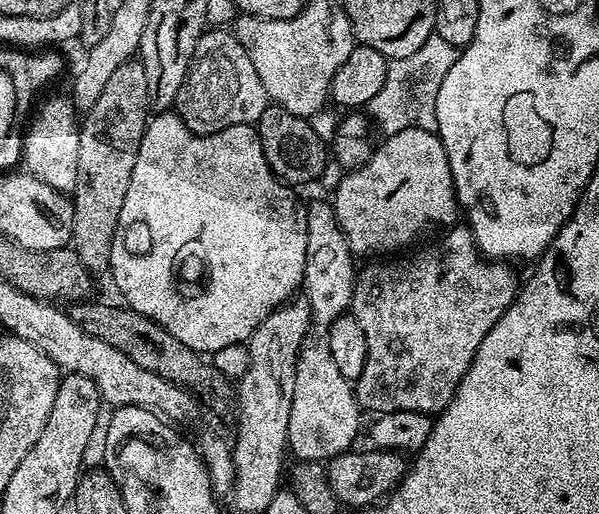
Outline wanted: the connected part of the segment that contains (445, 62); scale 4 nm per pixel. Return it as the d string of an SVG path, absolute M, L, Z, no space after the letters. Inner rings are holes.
M433 34L431 37L427 37L427 41L423 41L423 45L419 45L419 49L415 49L415 53L411 53L411 57L390 59L387 81L383 81L383 89L379 89L379 93L375 93L375 97L371 97L367 108L368 118L375 124L376 130L378 127L383 133L382 136L385 137L412 127L436 132L435 97L439 97L439 85L443 85L443 77L447 77L447 69L451 69L451 65L455 65L458 54L458 48L447 45L447 41L443 41L443 37Z

